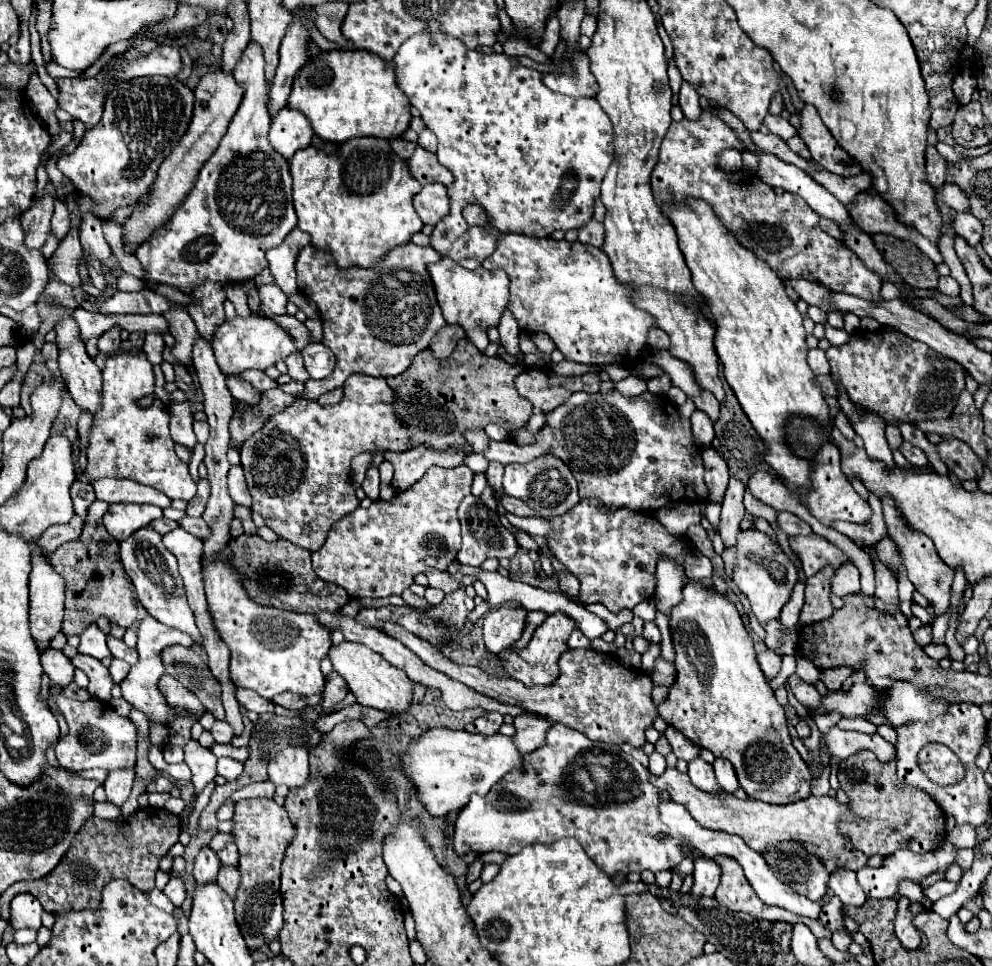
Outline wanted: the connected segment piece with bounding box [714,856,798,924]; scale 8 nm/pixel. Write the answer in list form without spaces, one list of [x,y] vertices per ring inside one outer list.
[[[716,856],[714,862],[722,868],[722,876],[720,876],[720,886],[716,889],[715,898],[722,904],[734,912],[743,912],[762,918],[762,920],[784,920],[784,922],[798,922],[798,916],[794,916],[792,912],[784,912],[784,908],[768,908],[758,896],[756,892],[752,892],[752,886],[748,884],[740,864],[730,858],[730,856]]]

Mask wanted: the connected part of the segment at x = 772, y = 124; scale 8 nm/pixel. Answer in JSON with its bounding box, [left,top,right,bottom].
[764,114,796,140]

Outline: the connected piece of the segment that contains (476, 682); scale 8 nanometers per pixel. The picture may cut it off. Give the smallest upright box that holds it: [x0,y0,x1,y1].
[384,624,658,748]

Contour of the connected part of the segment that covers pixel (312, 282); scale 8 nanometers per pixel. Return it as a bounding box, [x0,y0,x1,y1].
[298,242,446,400]

